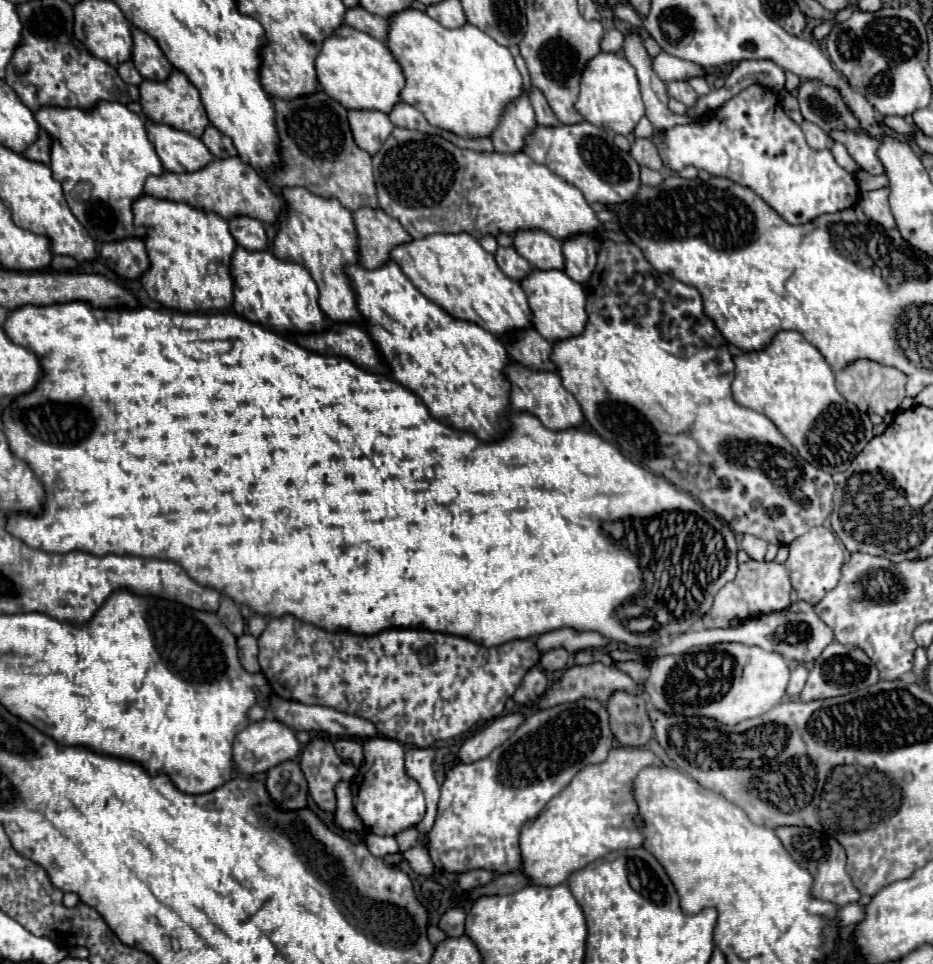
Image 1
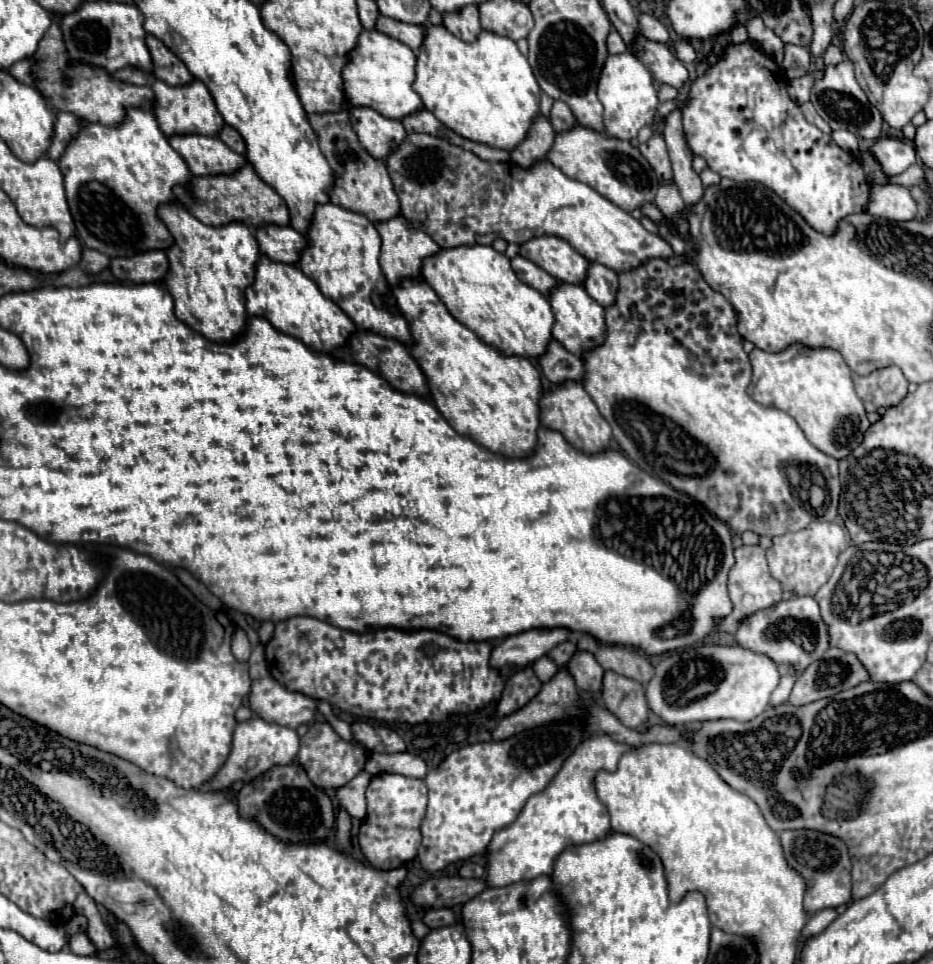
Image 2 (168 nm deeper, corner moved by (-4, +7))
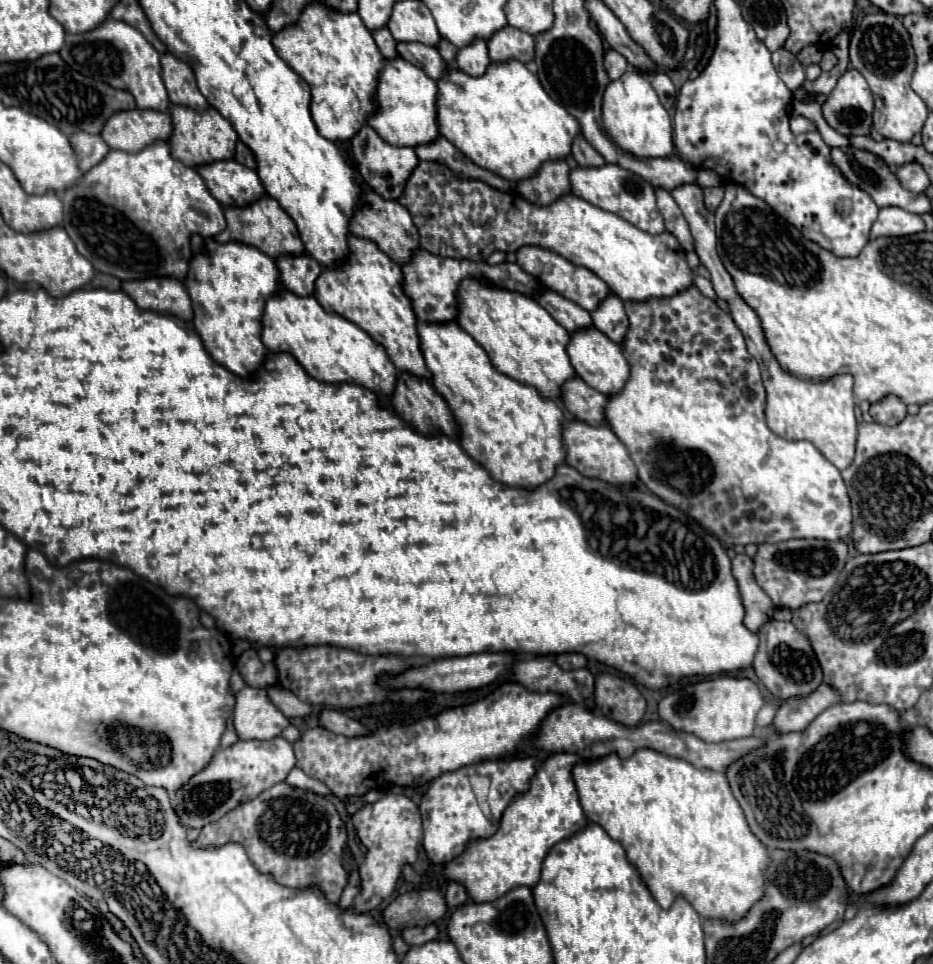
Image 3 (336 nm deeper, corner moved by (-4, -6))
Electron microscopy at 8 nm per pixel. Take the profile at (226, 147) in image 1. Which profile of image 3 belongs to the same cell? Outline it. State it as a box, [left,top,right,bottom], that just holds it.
[234,142,256,168]

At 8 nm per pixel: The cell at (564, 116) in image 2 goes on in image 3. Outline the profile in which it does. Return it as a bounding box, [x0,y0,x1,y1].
[572,136,606,168]

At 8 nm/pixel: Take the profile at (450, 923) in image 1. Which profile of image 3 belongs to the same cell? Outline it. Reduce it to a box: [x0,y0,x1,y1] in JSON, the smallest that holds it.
[402,924,438,946]

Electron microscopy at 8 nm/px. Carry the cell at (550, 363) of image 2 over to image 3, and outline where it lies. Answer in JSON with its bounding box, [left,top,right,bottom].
[562,378,608,426]

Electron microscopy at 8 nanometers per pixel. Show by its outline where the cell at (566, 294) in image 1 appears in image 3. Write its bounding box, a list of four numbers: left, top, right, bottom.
[568,328,630,396]

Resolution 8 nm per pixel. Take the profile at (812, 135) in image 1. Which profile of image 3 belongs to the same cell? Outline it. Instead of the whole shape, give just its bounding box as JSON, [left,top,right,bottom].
[790,116,814,134]

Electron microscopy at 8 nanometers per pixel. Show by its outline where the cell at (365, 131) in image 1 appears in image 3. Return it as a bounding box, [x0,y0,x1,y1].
[352,126,418,200]

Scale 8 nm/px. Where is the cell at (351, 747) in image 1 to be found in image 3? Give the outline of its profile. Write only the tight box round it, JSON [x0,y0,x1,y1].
[268,686,310,718]

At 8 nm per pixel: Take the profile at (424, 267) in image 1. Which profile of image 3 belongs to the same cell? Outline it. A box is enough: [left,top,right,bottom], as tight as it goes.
[458,280,576,398]

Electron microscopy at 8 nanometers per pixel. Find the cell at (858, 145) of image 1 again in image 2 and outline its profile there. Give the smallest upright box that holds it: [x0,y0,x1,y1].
[870,137,916,175]

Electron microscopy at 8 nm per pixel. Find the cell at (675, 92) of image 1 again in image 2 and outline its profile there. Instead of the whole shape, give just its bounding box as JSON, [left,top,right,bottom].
[642,41,688,89]

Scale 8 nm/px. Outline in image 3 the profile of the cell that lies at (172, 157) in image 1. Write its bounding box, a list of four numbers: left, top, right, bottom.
[196,160,266,206]

